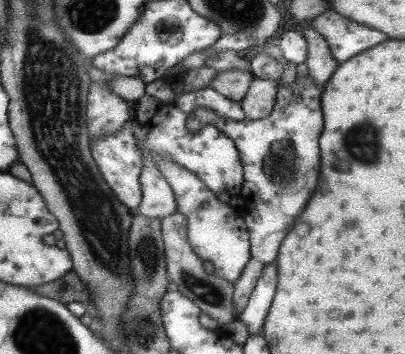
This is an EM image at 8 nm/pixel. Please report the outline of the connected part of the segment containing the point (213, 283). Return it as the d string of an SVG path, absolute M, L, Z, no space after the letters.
M176 212L162 219L161 222L163 240L167 243L168 274L171 275L174 288L186 298L190 298L201 313L218 321L218 328L235 320L234 285L214 275L214 272L212 274L206 272L203 260L194 253L192 245L188 242L186 216Z

